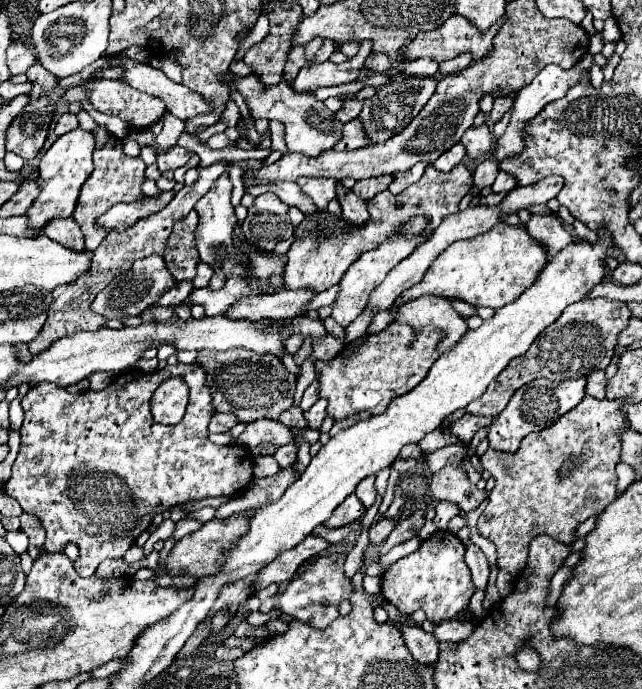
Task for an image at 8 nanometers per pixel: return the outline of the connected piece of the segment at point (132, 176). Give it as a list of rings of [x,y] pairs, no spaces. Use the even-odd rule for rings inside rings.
[[[112,137],[106,147],[94,151],[94,171],[92,175],[88,177],[88,181],[84,183],[82,191],[80,191],[80,197],[78,197],[78,203],[76,203],[76,211],[74,211],[74,221],[80,225],[82,233],[84,233],[84,239],[86,239],[86,247],[90,251],[94,251],[102,239],[106,237],[104,229],[100,229],[96,225],[96,219],[106,213],[112,205],[116,203],[134,203],[138,199],[142,199],[142,183],[144,183],[144,161],[140,157],[128,157],[122,153],[122,141]]]

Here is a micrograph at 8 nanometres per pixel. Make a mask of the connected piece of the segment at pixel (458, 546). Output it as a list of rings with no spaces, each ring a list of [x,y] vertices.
[[[450,531],[434,533],[420,545],[416,553],[396,561],[384,573],[382,597],[404,615],[412,615],[416,609],[422,609],[428,615],[428,621],[432,623],[454,619],[460,611],[468,607],[468,601],[476,591],[470,579],[470,569],[464,561],[464,553],[466,547],[454,533]]]

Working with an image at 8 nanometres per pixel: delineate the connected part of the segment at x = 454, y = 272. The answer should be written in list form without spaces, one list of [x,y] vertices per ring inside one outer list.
[[[494,225],[488,233],[478,235],[476,239],[456,241],[448,245],[448,249],[432,263],[426,277],[420,285],[404,291],[400,295],[400,305],[412,301],[420,295],[440,295],[440,297],[456,297],[470,305],[500,309],[508,305],[514,297],[520,297],[532,281],[540,275],[540,269],[548,263],[546,249],[528,235],[524,225]]]

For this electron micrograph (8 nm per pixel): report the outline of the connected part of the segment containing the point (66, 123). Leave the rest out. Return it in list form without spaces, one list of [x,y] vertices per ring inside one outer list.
[[[64,113],[64,115],[60,117],[60,121],[56,123],[56,135],[64,135],[64,133],[76,129],[76,127],[78,127],[78,119],[76,119],[76,115]]]

